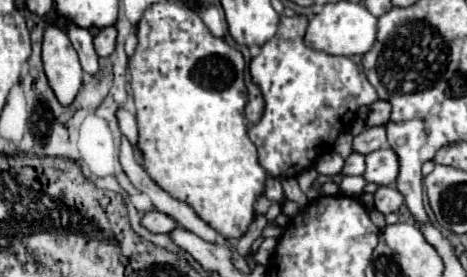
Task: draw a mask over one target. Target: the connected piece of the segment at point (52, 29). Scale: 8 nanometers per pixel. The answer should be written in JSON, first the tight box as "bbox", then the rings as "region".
{"bbox":[42,26,84,104],"region":[[[48,26],[48,30],[44,32],[42,62],[48,84],[58,96],[58,102],[72,104],[78,90],[82,88],[84,72],[66,32],[58,30],[56,26]]]}

